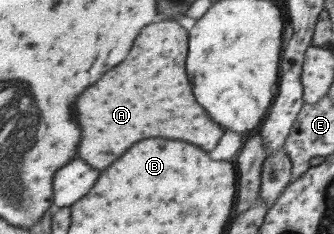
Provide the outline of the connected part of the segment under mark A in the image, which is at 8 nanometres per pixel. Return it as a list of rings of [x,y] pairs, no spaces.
[[[163,20],[145,26],[135,38],[129,56],[77,98],[75,108],[81,126],[77,156],[103,170],[135,142],[155,136],[185,140],[203,150],[213,150],[223,136],[223,128],[195,102],[185,74],[185,56],[187,30],[177,22]]]

